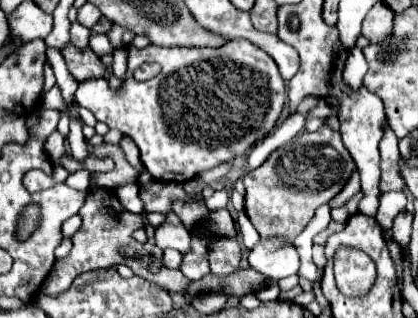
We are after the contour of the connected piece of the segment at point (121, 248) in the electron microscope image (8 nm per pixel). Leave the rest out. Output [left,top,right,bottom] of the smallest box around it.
[41,189,193,297]

